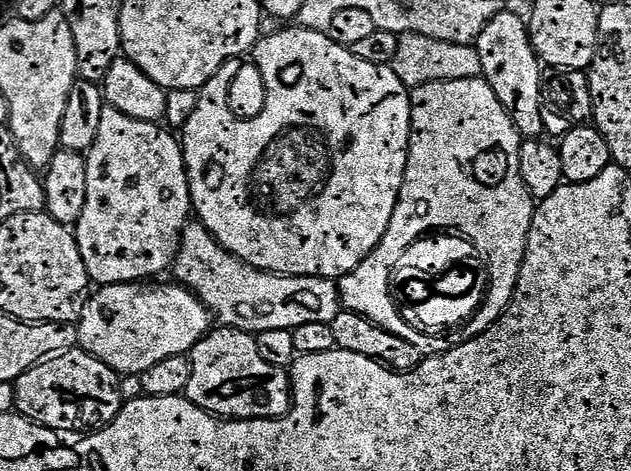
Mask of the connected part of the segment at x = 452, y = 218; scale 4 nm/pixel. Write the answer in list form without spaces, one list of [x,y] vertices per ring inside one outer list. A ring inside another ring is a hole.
[[[484,78],[424,84],[412,89],[409,101],[413,107],[413,134],[409,137],[409,161],[405,171],[405,184],[401,187],[401,198],[397,201],[393,223],[385,231],[385,237],[373,253],[358,268],[341,277],[339,291],[341,303],[348,311],[366,316],[391,334],[421,346],[424,345],[426,333],[410,321],[404,320],[395,307],[393,267],[404,258],[405,251],[416,242],[417,236],[431,231],[432,228],[453,227],[457,228],[453,230],[464,235],[466,241],[471,242],[476,251],[478,248],[485,255],[485,260],[489,263],[489,293],[482,304],[480,301],[479,307],[467,324],[468,335],[478,336],[489,331],[490,326],[513,301],[513,291],[517,289],[521,264],[525,260],[525,247],[533,221],[535,201],[523,182],[519,166],[523,137],[505,107],[499,102],[499,98],[495,98],[495,90],[491,90]]]

